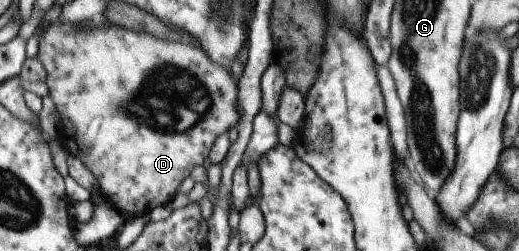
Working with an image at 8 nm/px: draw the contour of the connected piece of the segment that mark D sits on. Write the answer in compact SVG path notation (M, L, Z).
M56 21L40 28L38 53L35 58L44 68L48 96L56 106L56 112L60 118L58 131L62 146L69 155L78 158L84 166L88 166L96 178L99 194L105 196L108 204L114 206L125 218L136 216L136 214L145 215L157 206L168 204L182 180L188 177L195 166L201 166L206 160L215 138L227 133L232 126L238 124L238 106L236 106L238 88L230 76L230 71L218 64L212 64L208 60L208 56L194 45L162 42L158 38L152 38L150 34L136 34L136 32L130 32L130 30L117 25L106 26L106 28L102 28L102 26L84 28L82 24L60 24Z

